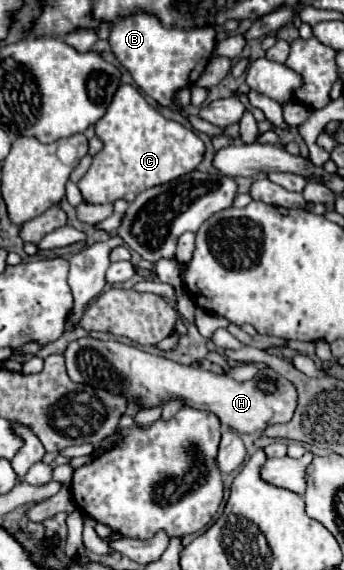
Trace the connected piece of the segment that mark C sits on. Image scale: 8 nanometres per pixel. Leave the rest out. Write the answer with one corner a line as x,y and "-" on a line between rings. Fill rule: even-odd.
121,83
117,87
113,101
107,107
107,113
95,123
95,135
103,141
105,147
93,157
93,165
89,167
85,177
79,181
79,189
83,193
83,199
93,205
113,203
117,199
131,201
139,193
143,193
155,185
163,185
163,183
169,183
171,179
187,175
201,163
203,151
205,151
203,141
191,129
185,129
181,123
169,121
163,115
159,119
157,111
145,101
145,97
139,93
139,89
133,85
127,85
127,83

